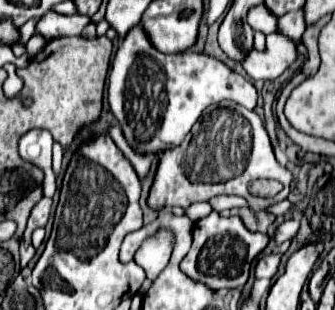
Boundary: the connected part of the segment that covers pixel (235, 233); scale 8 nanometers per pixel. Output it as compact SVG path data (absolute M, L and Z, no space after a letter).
M211 211L207 217L195 221L193 225L193 245L187 253L187 275L193 281L205 283L209 289L239 289L249 279L249 269L253 259L269 245L269 235L259 231L249 231L243 221L233 217L221 217Z

